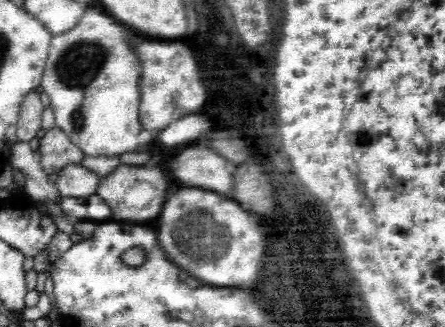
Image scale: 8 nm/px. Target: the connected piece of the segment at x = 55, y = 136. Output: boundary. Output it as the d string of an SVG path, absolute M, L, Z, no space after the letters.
M56 125L40 138L38 147L39 163L48 176L59 173L67 164L80 164L85 158L70 137Z

